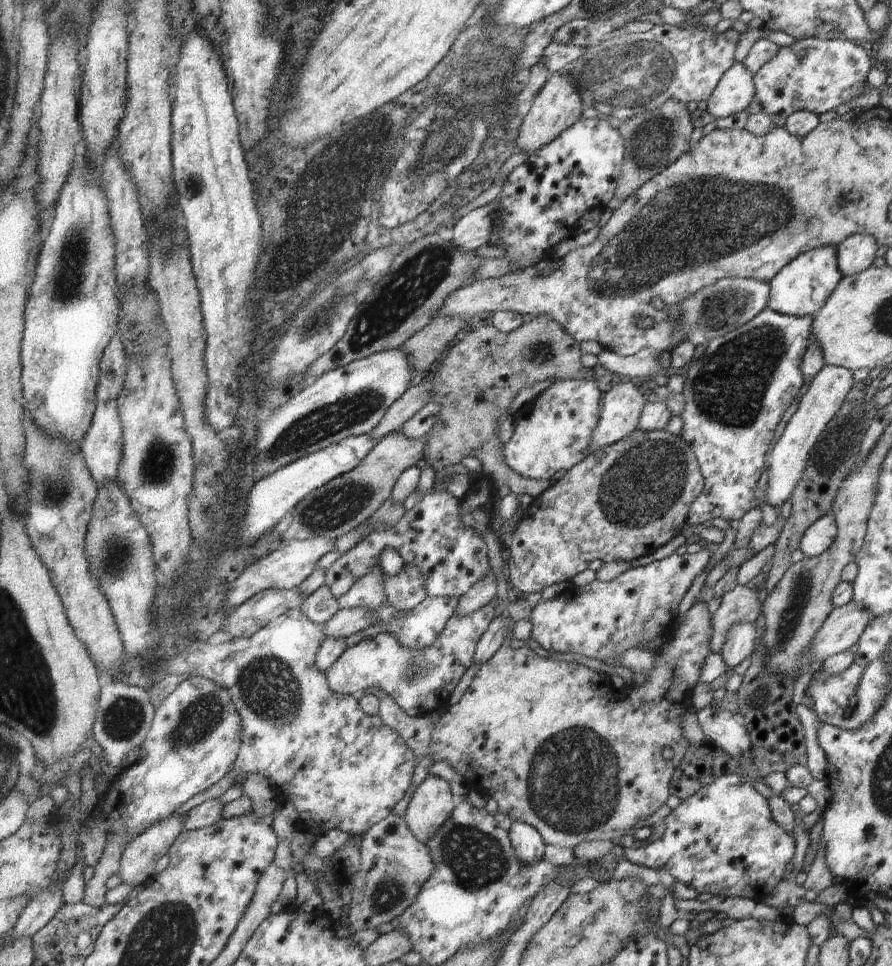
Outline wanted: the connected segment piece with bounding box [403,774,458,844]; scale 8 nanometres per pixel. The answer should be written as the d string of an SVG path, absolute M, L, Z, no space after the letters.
M439 776L429 778L415 790L405 809L403 820L419 842L427 844L454 813L458 799L451 792L447 780Z

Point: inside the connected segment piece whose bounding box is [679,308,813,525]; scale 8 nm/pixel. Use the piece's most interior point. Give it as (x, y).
(735, 394)

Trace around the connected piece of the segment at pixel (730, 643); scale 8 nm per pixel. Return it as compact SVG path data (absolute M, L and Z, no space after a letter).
M741 622L731 626L725 633L719 654L725 667L729 668L728 672L733 672L733 668L747 656L751 656L751 652L756 648L759 638L755 635L755 627L755 623Z

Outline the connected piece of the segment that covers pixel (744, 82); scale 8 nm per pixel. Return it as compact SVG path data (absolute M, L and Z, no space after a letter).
M742 62L733 63L719 78L711 96L706 100L705 112L721 118L743 111L754 99L752 74Z

